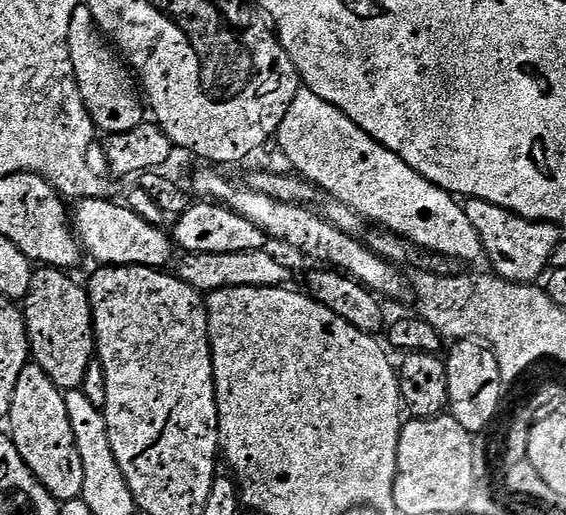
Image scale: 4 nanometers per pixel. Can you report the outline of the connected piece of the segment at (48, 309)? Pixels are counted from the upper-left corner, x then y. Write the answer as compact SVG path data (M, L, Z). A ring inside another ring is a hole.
M49 266L35 271L30 277L30 287L24 297L24 319L26 321L26 338L30 342L30 356L33 363L46 369L48 378L60 390L78 390L83 387L82 379L90 368L90 359L96 356L94 342L94 325L90 298L85 287L74 280L69 280L65 271Z

